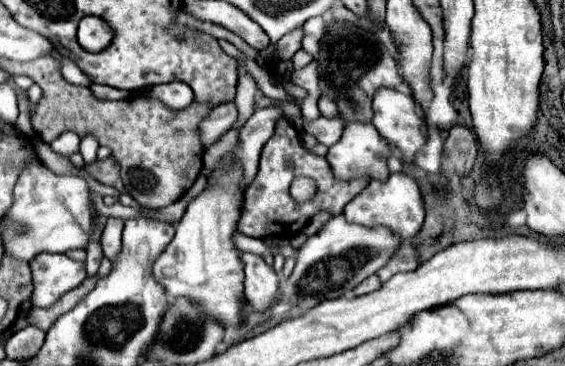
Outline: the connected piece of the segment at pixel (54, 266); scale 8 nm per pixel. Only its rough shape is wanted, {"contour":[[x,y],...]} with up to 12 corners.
{"contour":[[67,255],[31,261],[37,307],[51,307],[87,277]]}

